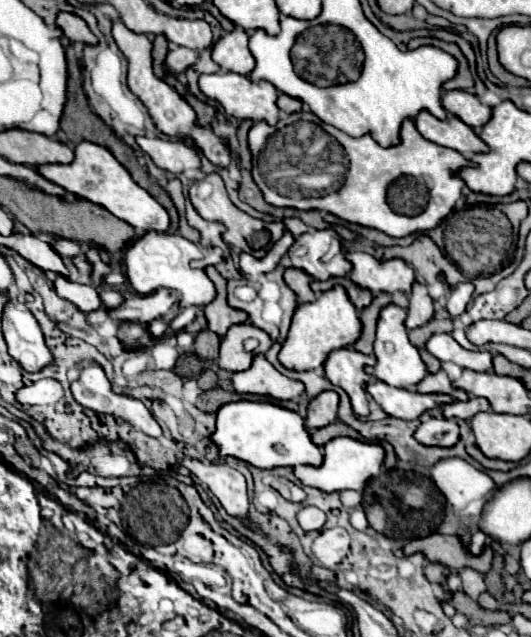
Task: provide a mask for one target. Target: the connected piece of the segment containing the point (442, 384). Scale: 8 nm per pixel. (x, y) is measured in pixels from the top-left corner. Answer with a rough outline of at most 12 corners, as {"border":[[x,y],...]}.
{"border":[[444,370],[428,374],[416,384],[418,392],[450,394],[468,400],[456,390]]}

